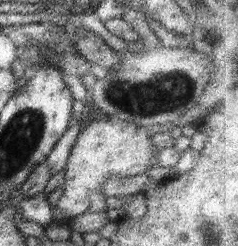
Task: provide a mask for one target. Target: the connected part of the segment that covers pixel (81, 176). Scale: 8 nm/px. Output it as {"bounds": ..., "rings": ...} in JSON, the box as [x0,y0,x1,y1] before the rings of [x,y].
{"bounds":[56,117,160,223],"rings":[[[107,117],[97,118],[88,126],[76,131],[74,146],[63,168],[65,184],[62,199],[56,202],[56,208],[64,212],[69,219],[68,223],[78,214],[109,210],[106,204],[107,196],[100,190],[102,184],[110,178],[138,176],[158,165],[160,148],[152,143],[153,137],[148,134],[147,127]]]}

